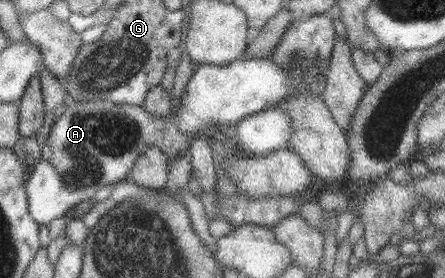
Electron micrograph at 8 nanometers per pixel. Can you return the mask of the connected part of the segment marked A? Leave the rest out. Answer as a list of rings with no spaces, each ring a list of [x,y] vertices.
[[[269,56],[261,59],[236,59],[223,66],[199,65],[185,84],[171,120],[166,116],[163,119],[152,119],[140,105],[115,104],[95,98],[85,102],[73,101],[71,106],[61,107],[57,112],[51,131],[39,146],[33,171],[27,178],[27,184],[23,185],[27,212],[38,225],[47,226],[53,218],[69,216],[72,206],[91,199],[100,187],[109,187],[125,178],[135,159],[148,146],[156,146],[161,154],[173,156],[173,160],[177,160],[193,142],[196,134],[207,135],[211,128],[234,125],[246,116],[269,109],[271,104],[295,95],[297,94],[289,89],[286,70],[271,62]]]

